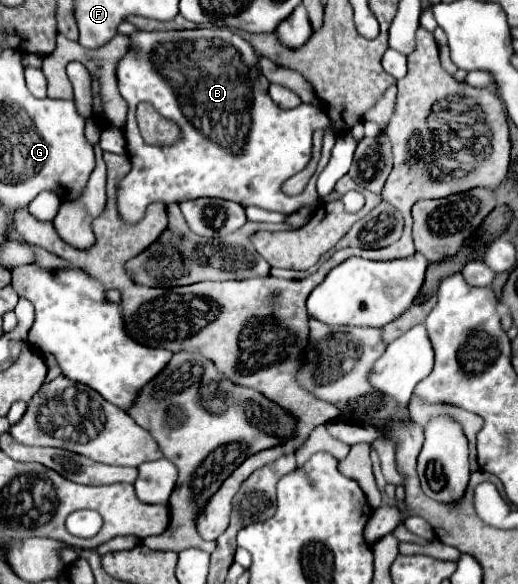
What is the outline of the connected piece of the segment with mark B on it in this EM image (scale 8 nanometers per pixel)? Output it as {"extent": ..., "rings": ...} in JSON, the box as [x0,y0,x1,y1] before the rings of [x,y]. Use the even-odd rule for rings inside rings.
{"extent":[116,27,330,225],"rings":[[[200,27],[200,29],[192,29],[192,31],[136,31],[130,35],[132,37],[132,49],[128,51],[128,55],[118,63],[118,69],[116,69],[116,75],[118,75],[118,87],[120,87],[120,93],[122,97],[126,99],[128,103],[128,121],[126,121],[126,127],[124,127],[124,135],[126,135],[126,141],[128,141],[128,157],[132,161],[132,171],[116,185],[116,195],[118,195],[118,215],[124,223],[128,225],[134,225],[138,223],[142,217],[144,217],[144,211],[150,203],[154,201],[164,201],[166,205],[168,203],[180,203],[180,201],[186,201],[186,199],[198,199],[198,197],[220,197],[220,199],[228,199],[228,201],[236,201],[236,203],[242,203],[244,207],[248,205],[256,205],[256,207],[262,207],[262,209],[268,209],[268,211],[280,211],[280,213],[296,213],[298,209],[302,207],[312,207],[318,203],[318,193],[316,193],[316,179],[318,175],[314,175],[310,179],[310,185],[300,193],[300,195],[294,195],[294,197],[288,197],[282,193],[282,183],[296,175],[298,171],[302,171],[308,161],[310,161],[310,149],[312,149],[312,133],[316,129],[328,129],[330,125],[330,119],[326,115],[324,109],[316,107],[316,105],[300,105],[298,111],[286,111],[286,109],[280,109],[276,107],[276,103],[272,103],[270,95],[268,95],[268,79],[266,79],[266,85],[264,85],[264,77],[260,75],[260,67],[258,67],[258,59],[260,55],[256,55],[256,51],[252,51],[252,45],[248,41],[244,41],[238,33],[232,33],[228,29],[206,29],[206,27]],[[140,101],[148,101],[154,105],[154,109],[164,117],[164,119],[170,119],[174,121],[180,131],[182,131],[182,137],[174,143],[174,145],[168,145],[168,147],[154,147],[154,145],[146,145],[142,141],[142,135],[136,127],[136,119],[134,119],[134,113],[136,113],[136,105]]]}

